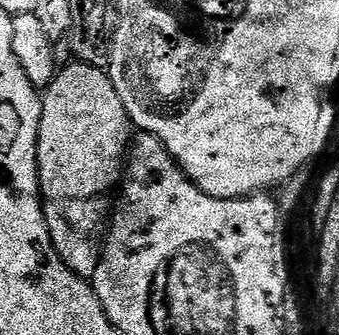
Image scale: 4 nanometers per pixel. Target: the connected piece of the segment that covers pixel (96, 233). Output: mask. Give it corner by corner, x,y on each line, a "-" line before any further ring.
77,61
71,62
71,64
71,67
66,67
63,71
61,68
55,74
54,80
50,82
49,87
45,88
42,95
42,116
40,117
40,129
38,130
38,190
42,197
42,208
48,225
48,233
52,237
52,245
56,249
56,253
60,253
64,265
68,265
68,269
72,269
72,273
76,273
81,279
90,281
93,280
96,273
96,265
100,265
102,260
104,228
108,223
108,199
106,203
106,194
110,190
111,194
119,186
120,176
124,171
124,160
128,154
132,138
132,124
130,122
130,114
126,112
126,106
122,100
123,95
116,93
109,74
103,68
89,67
86,63

